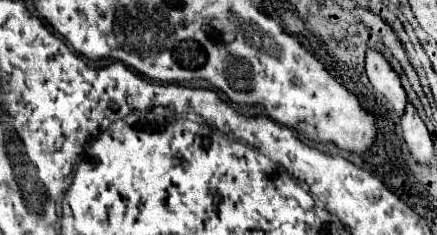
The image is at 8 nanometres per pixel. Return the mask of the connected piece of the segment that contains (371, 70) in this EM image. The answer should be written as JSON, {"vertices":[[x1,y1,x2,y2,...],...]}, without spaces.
{"vertices":[[367,48,365,70,367,70,369,82,373,84,373,88,377,92,381,92,393,104,397,116,403,116,403,106,407,102,407,94,401,86,401,80,397,76,397,72,387,62,387,58,383,54,379,54,377,50]]}

